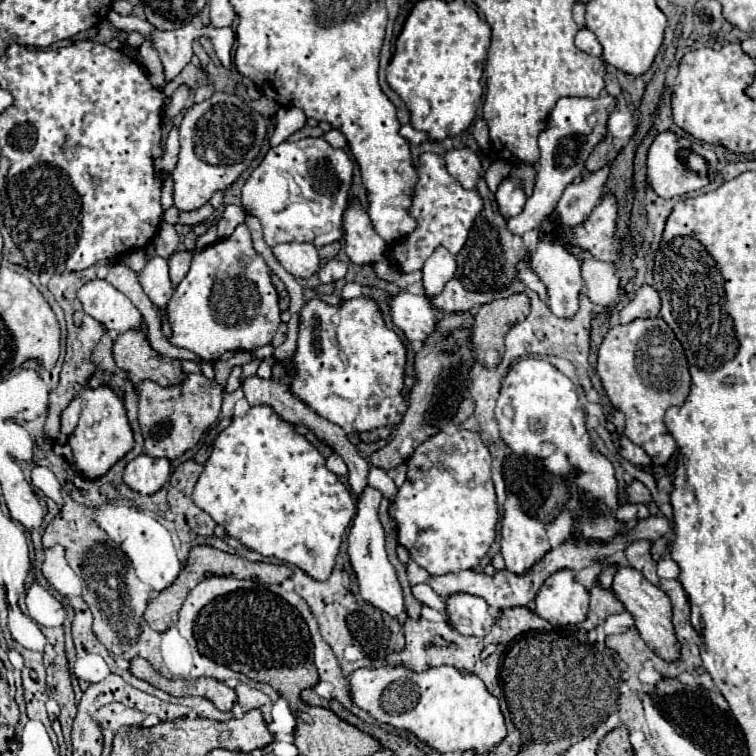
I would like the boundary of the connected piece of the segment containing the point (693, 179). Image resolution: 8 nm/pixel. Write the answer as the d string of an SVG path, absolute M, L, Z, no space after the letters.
M672 131L658 133L658 137L654 139L654 143L650 145L650 151L648 151L648 181L650 181L652 189L660 197L664 197L664 199L680 197L684 193L690 193L690 191L696 191L696 189L706 187L714 179L718 157L714 153L708 153L706 151L704 159L706 159L706 165L708 165L708 175L698 175L696 171L692 171L688 167L686 157L684 157L686 153L694 153L694 151L696 151L696 143L692 139L678 139Z

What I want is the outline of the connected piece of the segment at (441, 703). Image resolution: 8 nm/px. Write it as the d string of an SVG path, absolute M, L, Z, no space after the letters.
M404 667L358 669L350 675L350 699L356 707L372 715L376 721L386 723L398 731L412 733L412 737L416 737L420 743L424 743L436 753L488 753L506 737L504 715L500 711L498 699L486 689L482 679L470 673L464 675L454 667L432 667L422 673L414 673Z

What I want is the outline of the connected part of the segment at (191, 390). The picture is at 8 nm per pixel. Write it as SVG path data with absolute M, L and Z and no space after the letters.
M188 375L188 379L176 387L162 387L154 381L144 381L138 385L138 397L138 421L144 437L144 453L172 461L192 449L204 431L218 419L222 387L204 375Z

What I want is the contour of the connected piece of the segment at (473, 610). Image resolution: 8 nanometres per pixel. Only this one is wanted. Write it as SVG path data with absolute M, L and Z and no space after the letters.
M456 593L446 599L452 627L462 635L484 637L494 625L492 615L488 613L488 603L482 597Z

